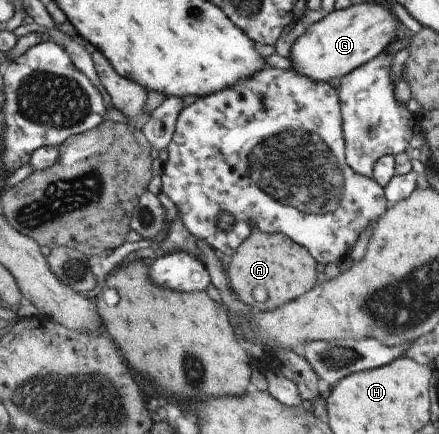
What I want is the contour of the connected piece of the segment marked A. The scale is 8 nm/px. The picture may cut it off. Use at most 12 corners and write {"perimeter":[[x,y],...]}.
{"perimeter":[[280,233],[249,234],[227,284],[265,311],[308,292],[315,260]]}

